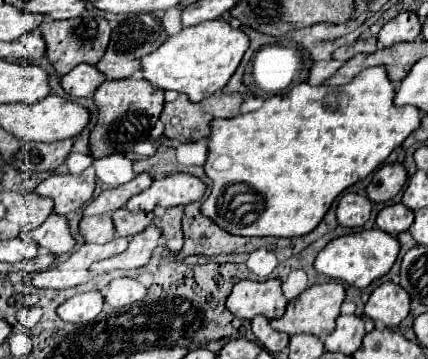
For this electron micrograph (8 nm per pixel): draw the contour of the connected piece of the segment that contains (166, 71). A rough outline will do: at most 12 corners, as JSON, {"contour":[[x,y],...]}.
{"contour":[[208,20],[142,58],[156,88],[200,102],[228,84],[248,34]]}

